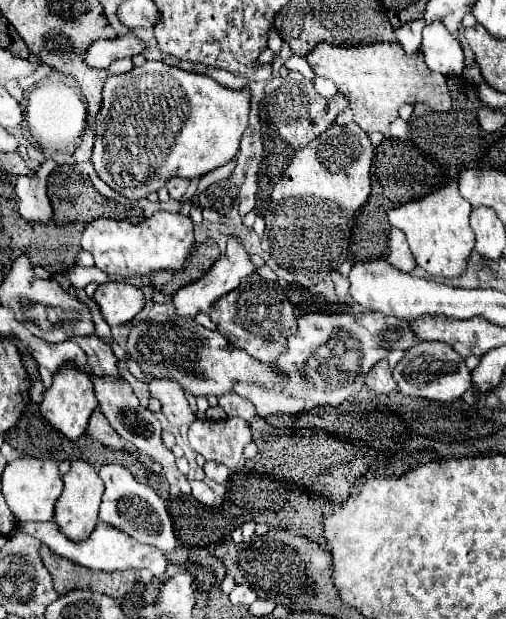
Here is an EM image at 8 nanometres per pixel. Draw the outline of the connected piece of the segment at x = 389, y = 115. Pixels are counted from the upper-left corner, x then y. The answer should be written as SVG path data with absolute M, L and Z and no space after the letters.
M318 43L308 53L306 61L310 63L312 71L318 77L332 79L334 85L338 87L338 91L348 99L348 107L336 119L338 125L358 123L366 133L372 133L372 131L384 133L384 131L388 131L388 125L398 117L398 109L404 103L410 103L410 105L428 103L434 111L450 111L450 107L452 107L452 99L450 99L450 93L446 87L446 77L442 77L440 73L432 73L424 63L422 53L408 57L398 43L370 43L370 45L358 45L358 47L334 47L330 43Z

